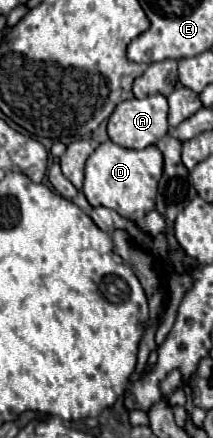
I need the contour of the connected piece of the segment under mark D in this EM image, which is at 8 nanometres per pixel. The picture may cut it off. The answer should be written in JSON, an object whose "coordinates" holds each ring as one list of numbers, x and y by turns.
{"coordinates":[[105,141,87,159,83,193,93,207,105,205,109,209,115,209,121,217,137,221,143,219,155,207,155,195,161,173,163,173,163,155,155,145,135,151,119,147,113,141]]}

